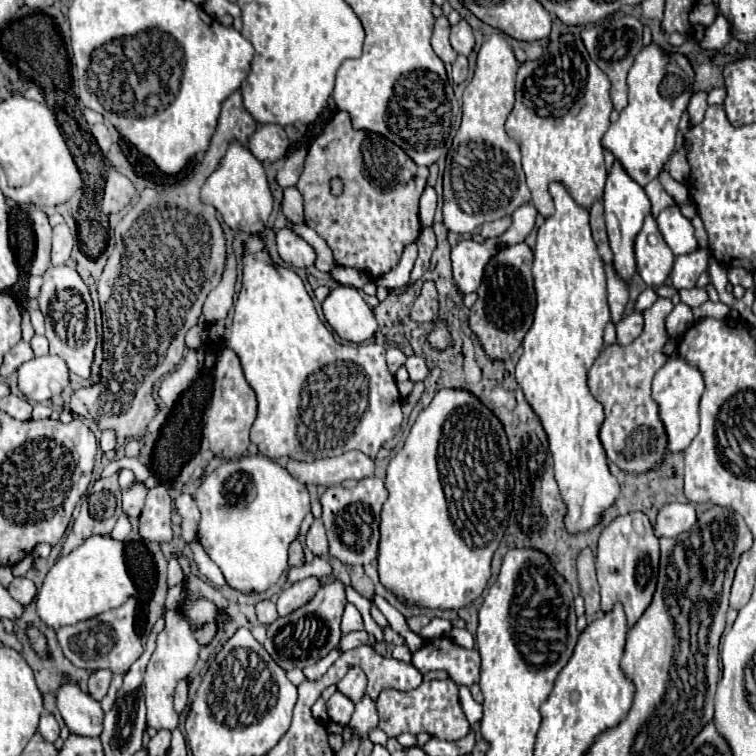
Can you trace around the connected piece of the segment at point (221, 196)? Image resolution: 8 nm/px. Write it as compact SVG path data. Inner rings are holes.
M229 142L219 168L201 186L201 202L215 206L223 220L239 232L261 232L263 220L271 214L273 196L267 184L263 164L241 142Z

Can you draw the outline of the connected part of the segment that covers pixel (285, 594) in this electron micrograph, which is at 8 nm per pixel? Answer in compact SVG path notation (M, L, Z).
M305 578L301 582L295 582L291 584L289 588L285 588L277 600L277 612L279 616L287 616L289 612L305 606L311 598L313 598L313 592L317 592L317 588L321 586L321 582L317 578Z

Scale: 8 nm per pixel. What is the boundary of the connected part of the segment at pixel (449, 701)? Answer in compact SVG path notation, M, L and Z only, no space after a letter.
M427 680L413 692L385 690L375 702L379 712L379 728L387 736L399 736L403 732L409 732L409 734L429 732L439 740L459 740L467 736L469 722L461 712L457 692L459 692L459 686L453 680Z

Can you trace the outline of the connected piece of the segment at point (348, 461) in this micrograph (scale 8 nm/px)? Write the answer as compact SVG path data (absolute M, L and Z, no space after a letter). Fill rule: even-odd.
M345 452L335 458L315 460L311 464L289 460L287 472L297 478L301 484L315 486L335 486L349 478L367 478L373 476L373 460L361 452Z

